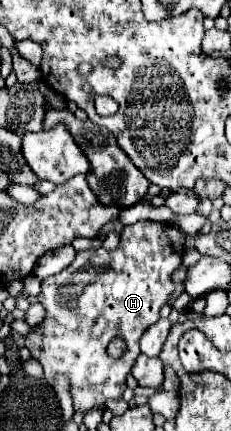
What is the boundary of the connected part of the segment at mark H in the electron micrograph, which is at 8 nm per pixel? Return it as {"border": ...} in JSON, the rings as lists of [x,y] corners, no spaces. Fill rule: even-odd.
{"border":[[[139,221],[129,225],[121,233],[121,243],[115,251],[107,249],[89,249],[79,251],[75,261],[61,273],[41,281],[41,293],[37,301],[45,307],[45,319],[37,329],[25,335],[25,347],[31,355],[41,361],[45,369],[45,379],[53,385],[55,375],[67,375],[71,387],[71,399],[75,411],[87,413],[91,409],[107,409],[109,399],[119,399],[127,389],[127,375],[137,359],[139,339],[149,325],[159,321],[159,311],[167,303],[175,285],[171,283],[171,273],[181,265],[185,235],[179,233],[173,225],[157,221]],[[113,337],[127,341],[127,351],[123,357],[113,359],[107,355],[107,345]]]}

